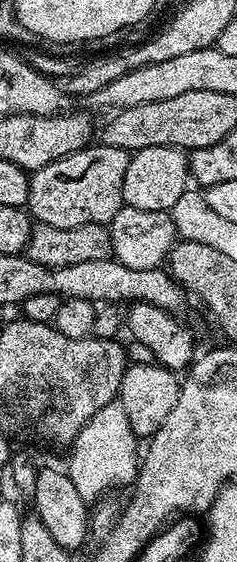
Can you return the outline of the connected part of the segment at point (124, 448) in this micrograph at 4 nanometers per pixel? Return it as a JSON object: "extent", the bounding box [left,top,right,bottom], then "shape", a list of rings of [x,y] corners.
{"extent":[67,401,139,501],"shape":[[[120,401],[103,405],[87,425],[79,433],[79,437],[71,445],[73,451],[69,455],[67,470],[71,482],[75,485],[79,497],[87,501],[97,501],[104,491],[113,491],[116,487],[128,488],[136,480],[139,466],[139,447],[137,436],[127,421],[127,412]]]}

